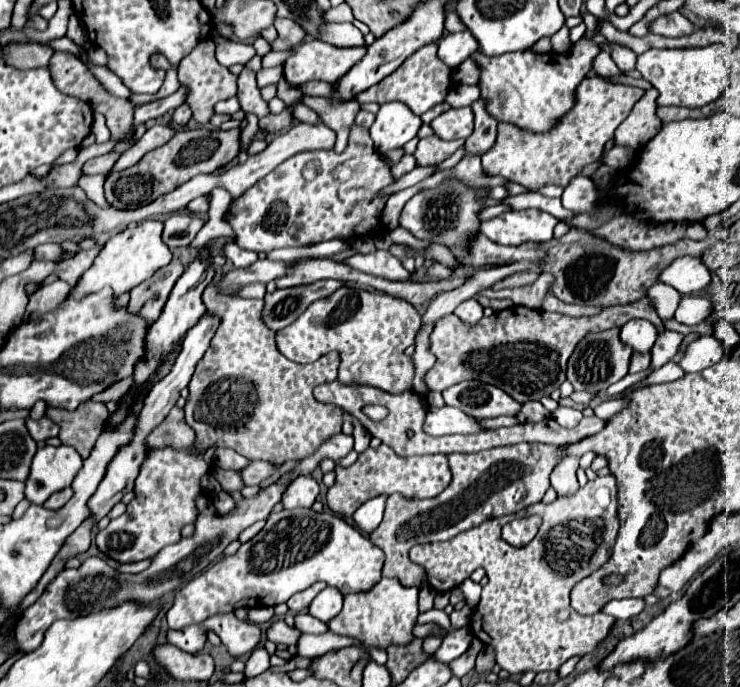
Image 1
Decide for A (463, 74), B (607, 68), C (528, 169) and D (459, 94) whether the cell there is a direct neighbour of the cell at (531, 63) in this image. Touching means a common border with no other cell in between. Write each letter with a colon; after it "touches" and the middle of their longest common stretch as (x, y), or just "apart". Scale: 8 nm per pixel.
A: touches (477, 67)
B: touches (594, 59)
C: touches (556, 123)
D: touches (479, 90)

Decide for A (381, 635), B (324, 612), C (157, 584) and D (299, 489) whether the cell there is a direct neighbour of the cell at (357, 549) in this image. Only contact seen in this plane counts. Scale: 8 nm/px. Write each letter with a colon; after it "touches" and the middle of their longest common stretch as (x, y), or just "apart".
A: touches (364, 591)
B: touches (336, 589)
C: touches (205, 570)
D: touches (297, 507)

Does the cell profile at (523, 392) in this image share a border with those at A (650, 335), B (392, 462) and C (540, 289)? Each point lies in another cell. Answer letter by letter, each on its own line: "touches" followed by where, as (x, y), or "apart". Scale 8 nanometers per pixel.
A: touches (643, 319)
B: apart
C: touches (526, 307)

